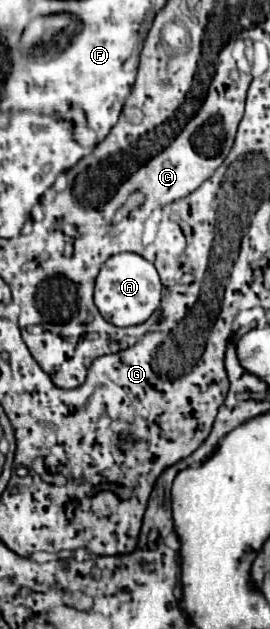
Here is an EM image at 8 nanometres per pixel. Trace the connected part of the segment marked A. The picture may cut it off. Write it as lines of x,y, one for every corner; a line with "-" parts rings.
121,252
111,256
95,282
95,304
101,316
115,326
143,324
161,303
161,280
157,268
139,254

